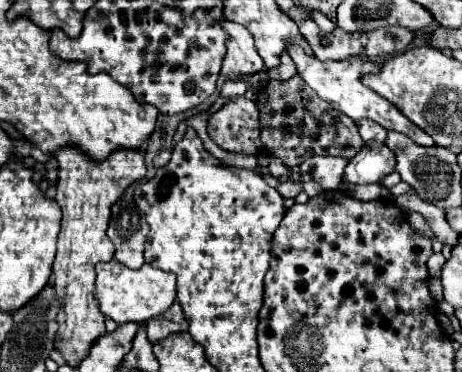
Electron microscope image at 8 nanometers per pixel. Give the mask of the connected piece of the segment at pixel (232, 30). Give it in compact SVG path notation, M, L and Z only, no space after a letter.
M223 20L223 28L229 34L229 42L227 42L227 56L223 60L221 76L225 80L231 76L243 78L247 74L255 74L263 70L263 60L255 50L251 34L243 26L237 26L227 20Z

